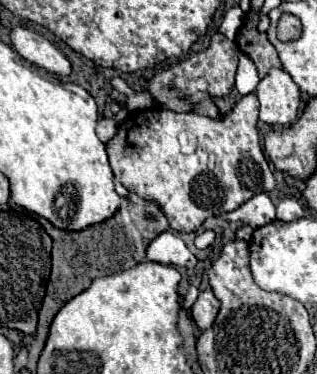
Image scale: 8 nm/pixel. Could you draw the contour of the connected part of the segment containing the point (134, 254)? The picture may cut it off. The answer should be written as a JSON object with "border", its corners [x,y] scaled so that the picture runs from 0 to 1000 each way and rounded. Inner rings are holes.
{"border":[[[420,516],[407,527],[382,527],[382,553],[356,580],[344,580],[338,591],[300,596],[274,612],[256,612],[256,618],[199,618],[199,612],[161,602],[136,580],[123,580],[117,591],[142,607],[142,618],[167,639],[167,676],[161,676],[167,714],[161,714],[161,741],[148,757],[148,783],[142,783],[142,799],[136,799],[136,816],[123,832],[117,885],[110,885],[104,917],[91,928],[91,949],[104,949],[104,955],[129,949],[142,912],[148,912],[148,896],[155,896],[155,869],[161,869],[174,837],[218,799],[230,799],[237,789],[268,778],[293,746],[331,741],[350,730],[382,730],[382,725],[413,719],[432,703],[445,703],[457,687],[464,655],[508,618],[536,615],[536,604],[527,602],[527,580],[514,575],[502,543],[464,537],[464,532],[432,527]],[[464,570],[476,570],[483,586],[464,586]]]}

